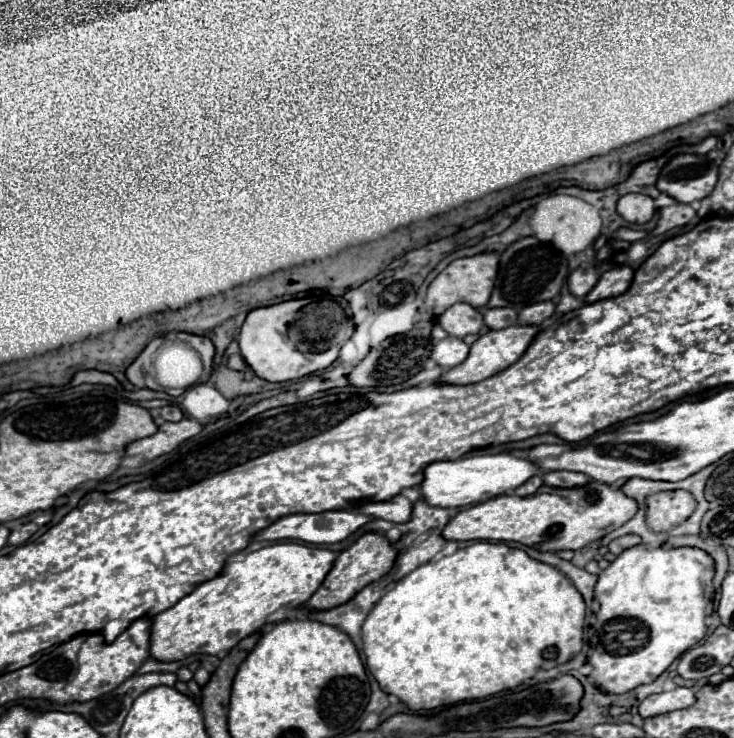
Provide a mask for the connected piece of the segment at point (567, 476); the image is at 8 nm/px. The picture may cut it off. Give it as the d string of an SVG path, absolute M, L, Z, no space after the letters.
M551 470L543 474L543 482L549 486L585 486L589 482L589 476L569 470Z

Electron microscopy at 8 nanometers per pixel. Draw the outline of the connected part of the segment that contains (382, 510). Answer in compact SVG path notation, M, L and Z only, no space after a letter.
M397 494L395 498L391 500L385 500L385 502L359 502L357 504L357 510L361 514L367 514L367 516L373 516L373 518L383 518L383 520L389 520L389 522L407 522L409 516L411 516L411 508L413 504Z

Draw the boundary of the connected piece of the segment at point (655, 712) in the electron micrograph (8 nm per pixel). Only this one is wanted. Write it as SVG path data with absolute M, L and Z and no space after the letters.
M677 686L671 692L651 694L649 698L645 698L639 706L639 714L643 718L651 718L651 716L659 716L659 714L665 714L665 712L689 708L693 704L695 704L695 690Z

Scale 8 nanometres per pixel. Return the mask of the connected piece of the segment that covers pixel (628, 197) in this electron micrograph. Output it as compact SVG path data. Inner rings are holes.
M625 194L617 200L617 212L627 222L645 224L653 218L655 204L653 204L653 198L645 194Z

